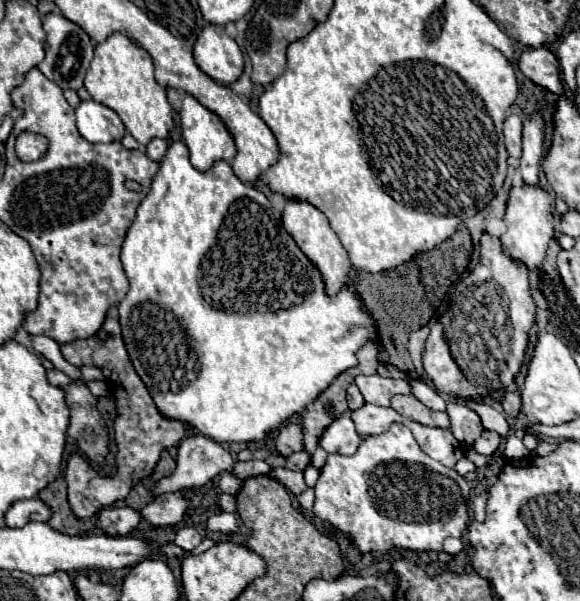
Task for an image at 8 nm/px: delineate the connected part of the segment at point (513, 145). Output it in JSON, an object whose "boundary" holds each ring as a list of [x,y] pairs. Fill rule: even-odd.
{"boundary":[[[511,114],[505,118],[505,124],[503,124],[503,130],[505,130],[505,146],[507,146],[507,152],[509,156],[513,158],[521,158],[521,132],[523,132],[523,120],[517,116],[517,114]]]}

